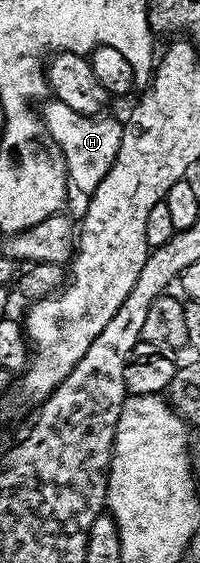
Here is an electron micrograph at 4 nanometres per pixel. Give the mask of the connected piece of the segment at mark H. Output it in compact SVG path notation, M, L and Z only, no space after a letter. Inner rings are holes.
M56 100L46 101L45 104L39 110L41 120L45 124L45 131L63 152L72 189L82 190L85 196L92 196L95 188L99 188L103 176L111 172L111 164L115 164L121 143L122 123L113 118L105 118L106 116L74 112L67 108L67 104Z

